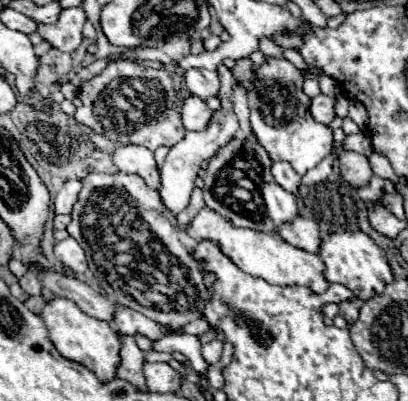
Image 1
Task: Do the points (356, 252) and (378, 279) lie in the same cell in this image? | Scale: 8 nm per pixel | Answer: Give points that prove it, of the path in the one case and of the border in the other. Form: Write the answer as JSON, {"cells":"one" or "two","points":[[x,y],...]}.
{"cells":"one","points":[[365,269]]}

